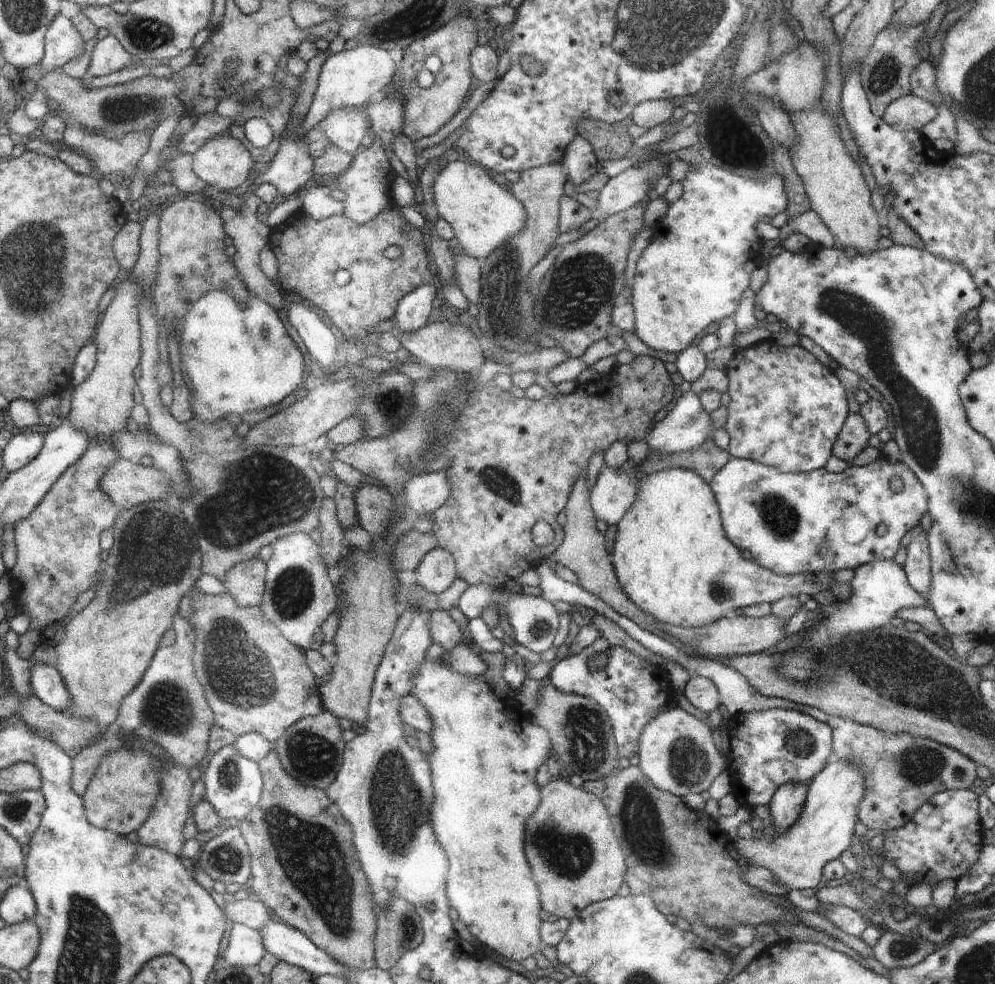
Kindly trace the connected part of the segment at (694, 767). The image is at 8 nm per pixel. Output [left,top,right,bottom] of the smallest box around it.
[638,707,726,798]

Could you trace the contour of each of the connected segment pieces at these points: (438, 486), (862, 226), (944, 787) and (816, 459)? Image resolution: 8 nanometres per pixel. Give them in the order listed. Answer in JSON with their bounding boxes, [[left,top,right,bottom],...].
[[403,471,452,517],[789,98,880,255],[826,715,976,831],[724,338,848,473]]

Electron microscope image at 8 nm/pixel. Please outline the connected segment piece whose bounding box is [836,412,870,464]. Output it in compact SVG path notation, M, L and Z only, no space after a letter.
M853 412L852 420L848 420L848 428L844 428L844 436L840 436L840 444L836 444L836 456L851 464L852 458L864 450L864 446L869 446L868 429L859 412Z

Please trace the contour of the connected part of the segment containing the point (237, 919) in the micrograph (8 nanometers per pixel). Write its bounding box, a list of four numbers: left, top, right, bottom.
[223,898,271,930]

